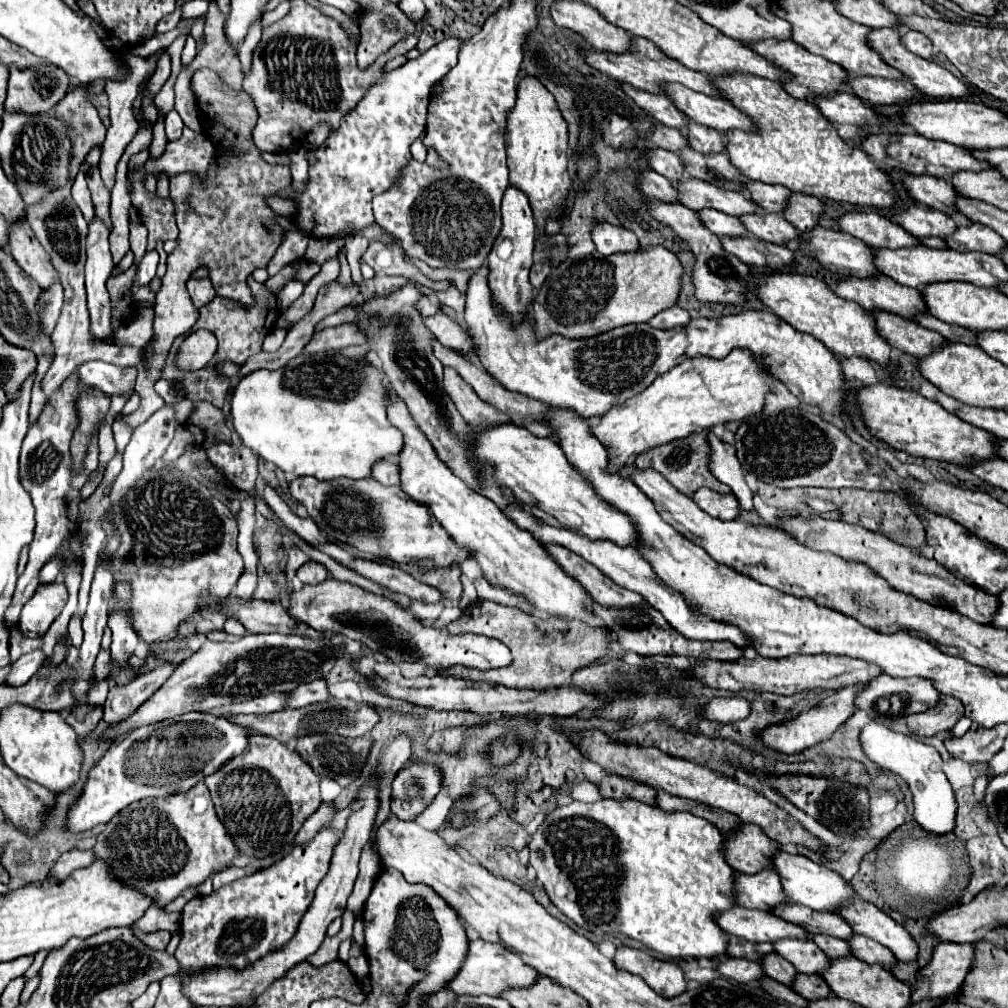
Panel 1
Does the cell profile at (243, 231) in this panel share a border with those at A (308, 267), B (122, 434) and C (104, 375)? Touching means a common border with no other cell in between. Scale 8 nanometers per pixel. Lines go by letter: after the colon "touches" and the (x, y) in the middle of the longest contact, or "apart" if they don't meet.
A: apart
B: touches (127, 424)
C: touches (135, 376)

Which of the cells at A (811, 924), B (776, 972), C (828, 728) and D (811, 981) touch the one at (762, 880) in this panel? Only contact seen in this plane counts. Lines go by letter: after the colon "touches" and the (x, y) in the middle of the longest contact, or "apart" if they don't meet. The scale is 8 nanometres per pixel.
A: touches (779, 903)
B: apart
C: apart
D: apart

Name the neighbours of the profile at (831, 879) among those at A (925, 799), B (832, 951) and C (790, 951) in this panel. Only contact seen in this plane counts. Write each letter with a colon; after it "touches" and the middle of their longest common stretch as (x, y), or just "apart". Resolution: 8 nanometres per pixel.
A: apart
B: apart
C: apart

